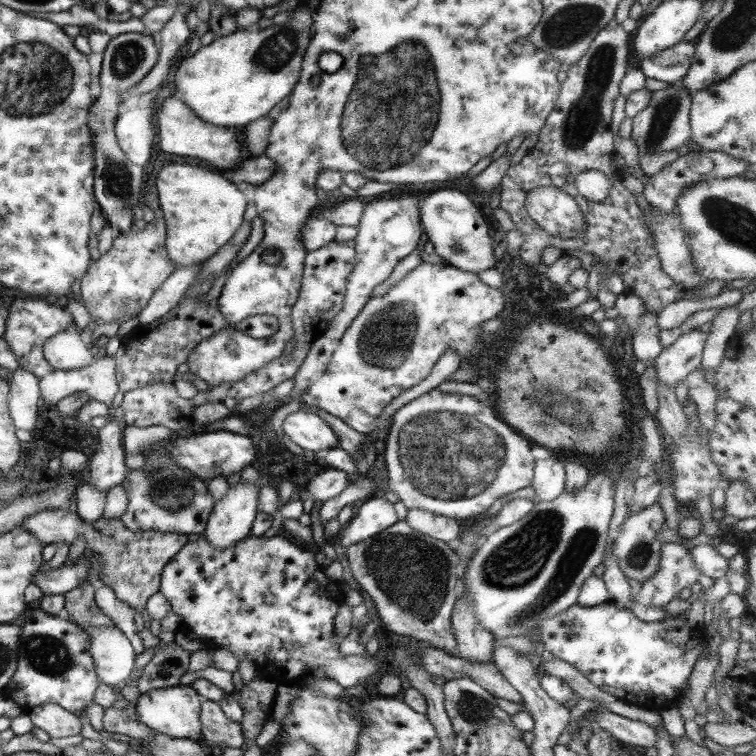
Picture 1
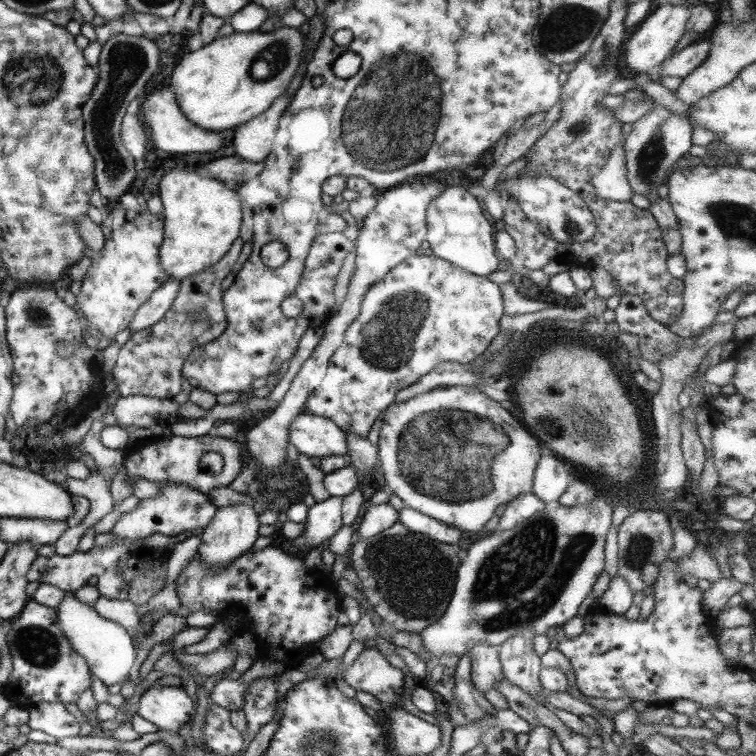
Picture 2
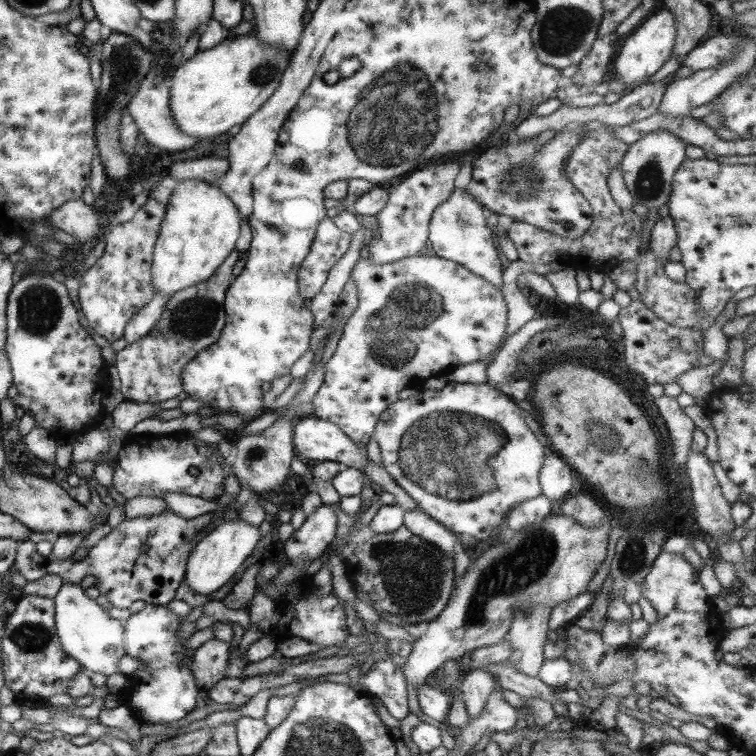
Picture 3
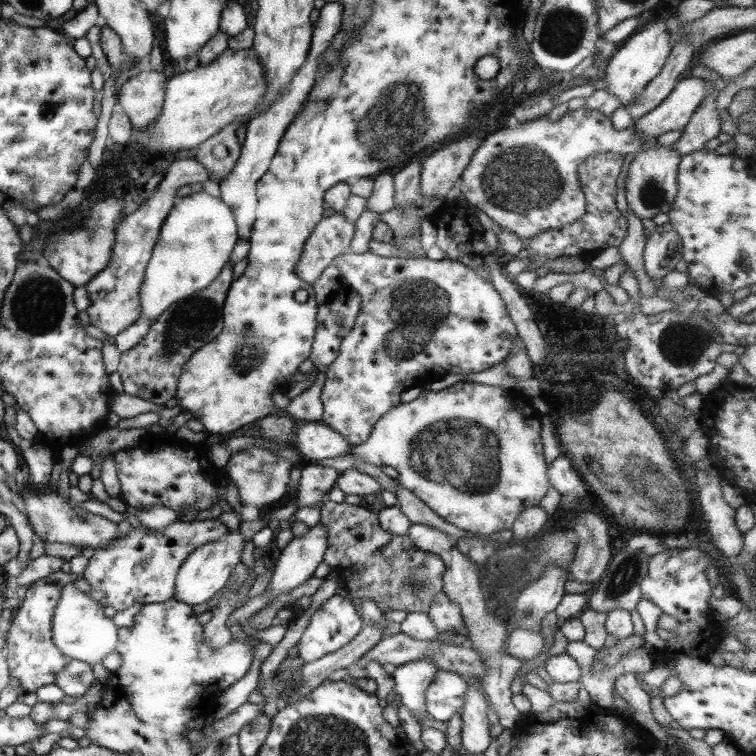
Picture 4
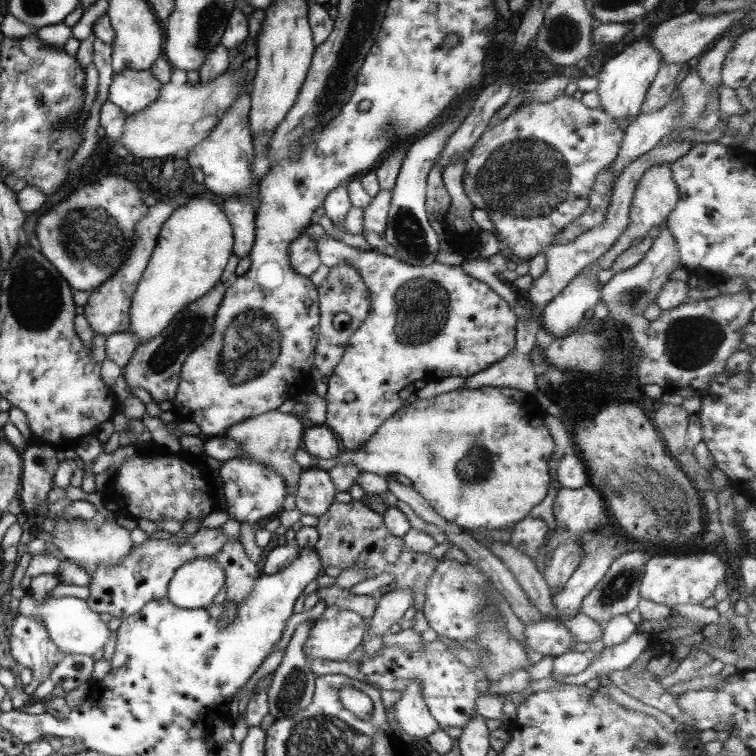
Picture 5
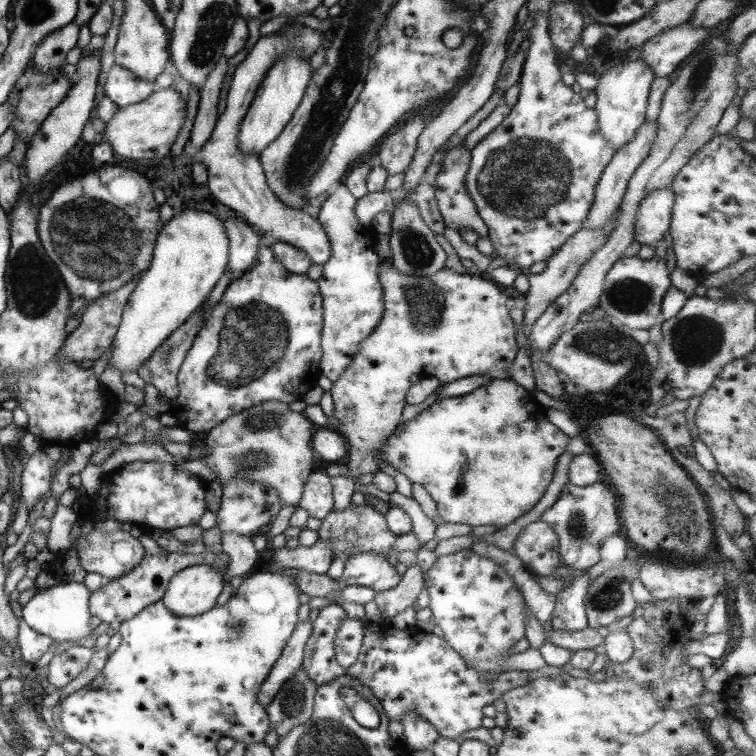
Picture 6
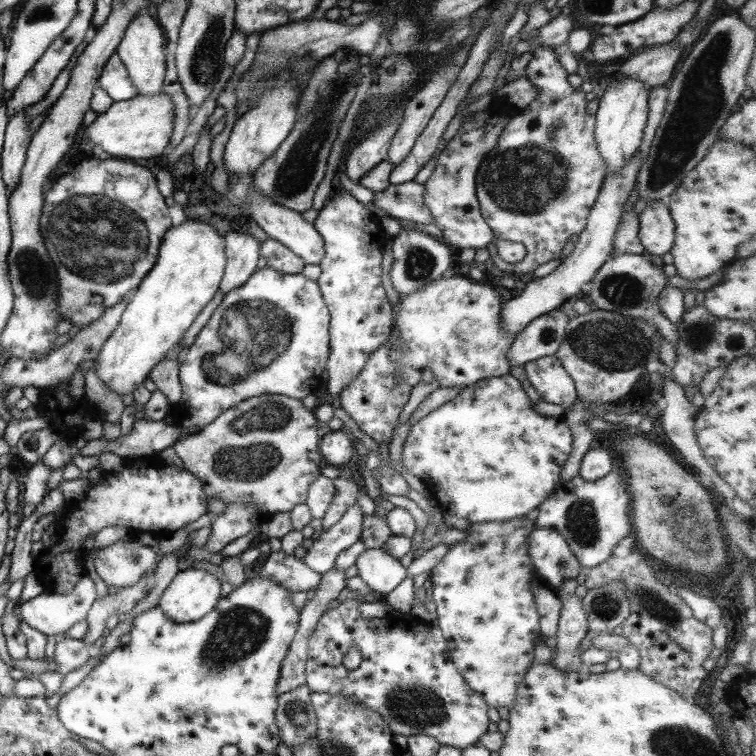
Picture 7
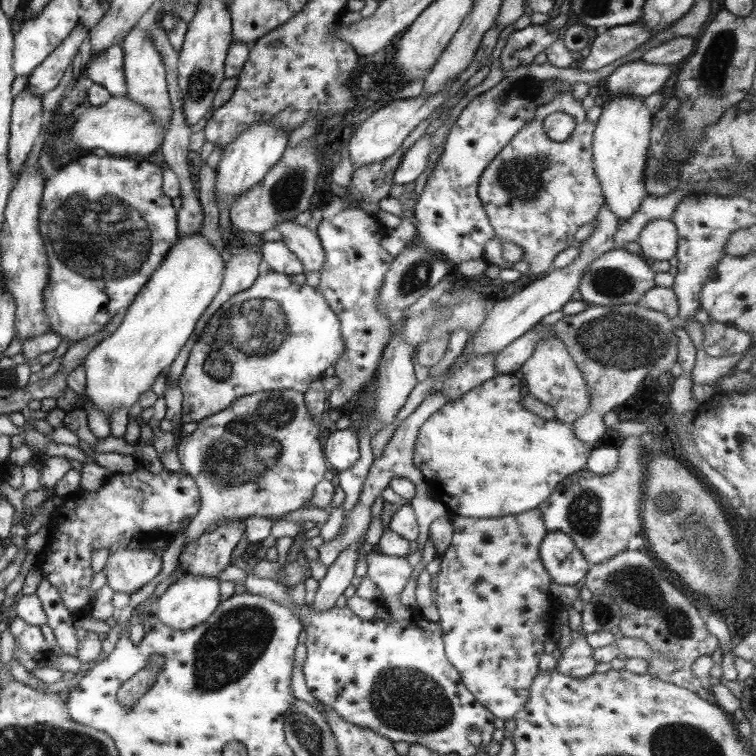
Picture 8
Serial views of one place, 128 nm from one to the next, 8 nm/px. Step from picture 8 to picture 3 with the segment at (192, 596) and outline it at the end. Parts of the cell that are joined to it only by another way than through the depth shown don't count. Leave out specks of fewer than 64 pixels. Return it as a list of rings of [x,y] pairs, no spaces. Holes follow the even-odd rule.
[[[227,512],[219,524],[209,530],[201,539],[201,543],[188,554],[183,580],[197,594],[216,596],[216,593],[223,591],[237,574],[235,571],[241,566],[243,560],[251,555],[260,537],[257,525],[248,524],[234,512]]]

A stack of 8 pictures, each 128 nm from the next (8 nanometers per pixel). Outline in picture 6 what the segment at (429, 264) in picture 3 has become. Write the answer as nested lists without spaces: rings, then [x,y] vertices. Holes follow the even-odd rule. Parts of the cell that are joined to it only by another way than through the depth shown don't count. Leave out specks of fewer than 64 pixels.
[[[299,23],[296,28],[290,29],[292,30],[292,36],[286,36],[284,32],[280,32],[280,29],[275,33],[259,36],[253,44],[253,47],[245,56],[245,59],[234,67],[233,77],[227,90],[225,109],[223,110],[223,113],[217,117],[217,120],[213,125],[214,129],[209,133],[207,140],[202,144],[200,151],[198,153],[190,153],[194,162],[201,162],[201,164],[205,165],[207,170],[205,183],[213,198],[216,198],[221,204],[223,204],[223,206],[226,206],[239,214],[250,226],[255,228],[258,232],[261,232],[261,234],[265,234],[267,239],[281,241],[289,243],[291,246],[296,246],[303,251],[303,254],[309,256],[309,260],[311,260],[312,264],[323,265],[324,262],[327,262],[329,257],[331,257],[331,247],[322,226],[317,222],[317,219],[313,219],[310,215],[307,215],[303,209],[291,208],[277,200],[274,192],[267,186],[266,178],[258,156],[253,153],[244,153],[238,145],[238,134],[241,121],[243,120],[249,105],[252,103],[255,91],[261,82],[265,71],[276,62],[277,58],[281,58],[283,52],[291,52],[291,50],[297,49],[299,56],[309,61],[309,58],[313,55],[315,49],[324,48],[323,40],[325,32],[319,33],[319,31],[309,29],[309,27],[306,27],[301,23]],[[382,262],[379,266],[379,285],[381,285],[381,289],[383,289],[383,312],[381,312],[379,322],[377,322],[377,326],[373,328],[373,332],[371,332],[365,340],[359,342],[357,352],[352,354],[351,362],[343,369],[343,372],[330,383],[329,391],[333,399],[332,418],[339,421],[339,427],[335,428],[335,430],[344,438],[348,447],[347,459],[344,463],[348,470],[347,474],[332,476],[329,479],[332,486],[333,511],[343,510],[343,508],[350,503],[350,496],[354,492],[354,476],[358,477],[369,472],[373,474],[378,471],[376,459],[372,452],[382,445],[387,435],[391,434],[391,431],[397,426],[397,423],[400,423],[403,408],[406,406],[405,394],[407,394],[407,389],[411,385],[411,376],[416,374],[420,378],[425,378],[425,376],[427,376],[427,378],[437,378],[437,380],[443,384],[473,375],[487,375],[489,378],[493,379],[506,378],[504,372],[507,367],[511,366],[511,362],[518,351],[515,341],[515,326],[513,325],[513,320],[509,317],[510,303],[508,297],[501,293],[497,285],[485,280],[483,275],[473,276],[473,274],[465,273],[451,274],[446,268],[441,268],[441,270],[437,270],[435,274],[431,274],[429,277],[423,276],[423,278],[417,278],[417,276],[403,276],[403,274],[399,274],[389,262]]]

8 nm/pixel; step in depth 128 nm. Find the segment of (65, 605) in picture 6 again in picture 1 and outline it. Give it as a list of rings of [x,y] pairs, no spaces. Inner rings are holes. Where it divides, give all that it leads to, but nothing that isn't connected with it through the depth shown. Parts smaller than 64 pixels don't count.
[[[88,626],[82,629],[90,640],[97,678],[110,687],[123,685],[134,670],[133,659],[136,655],[127,637],[115,626]]]

